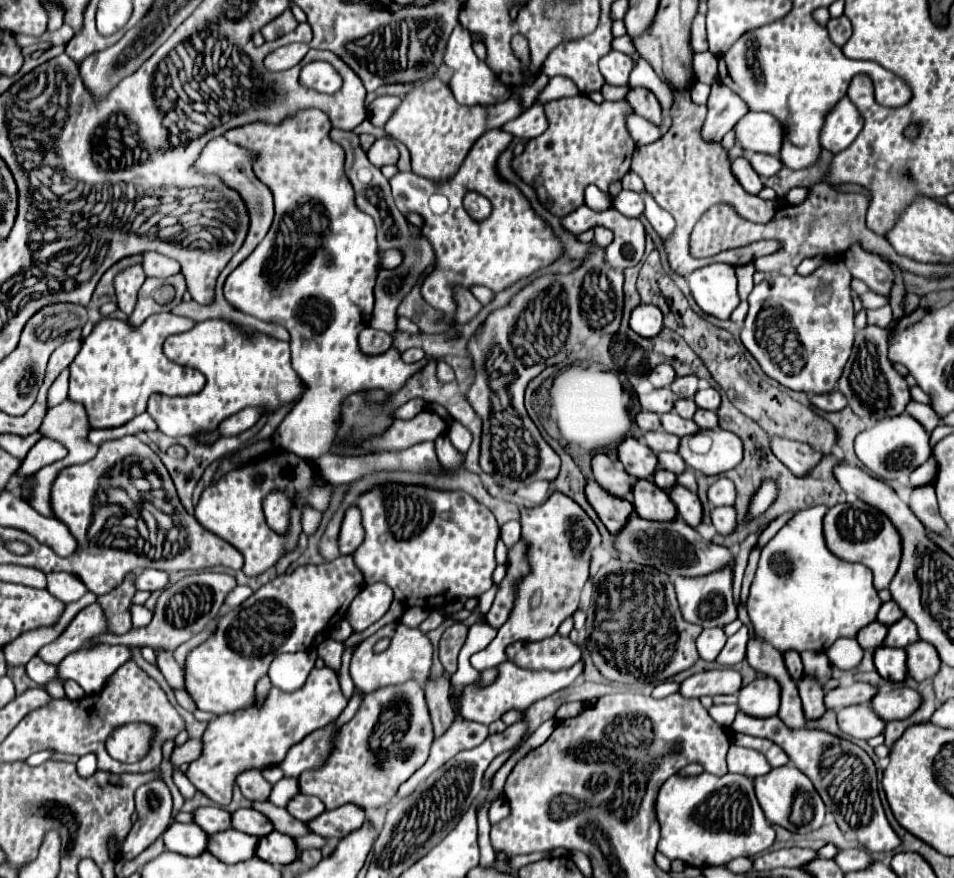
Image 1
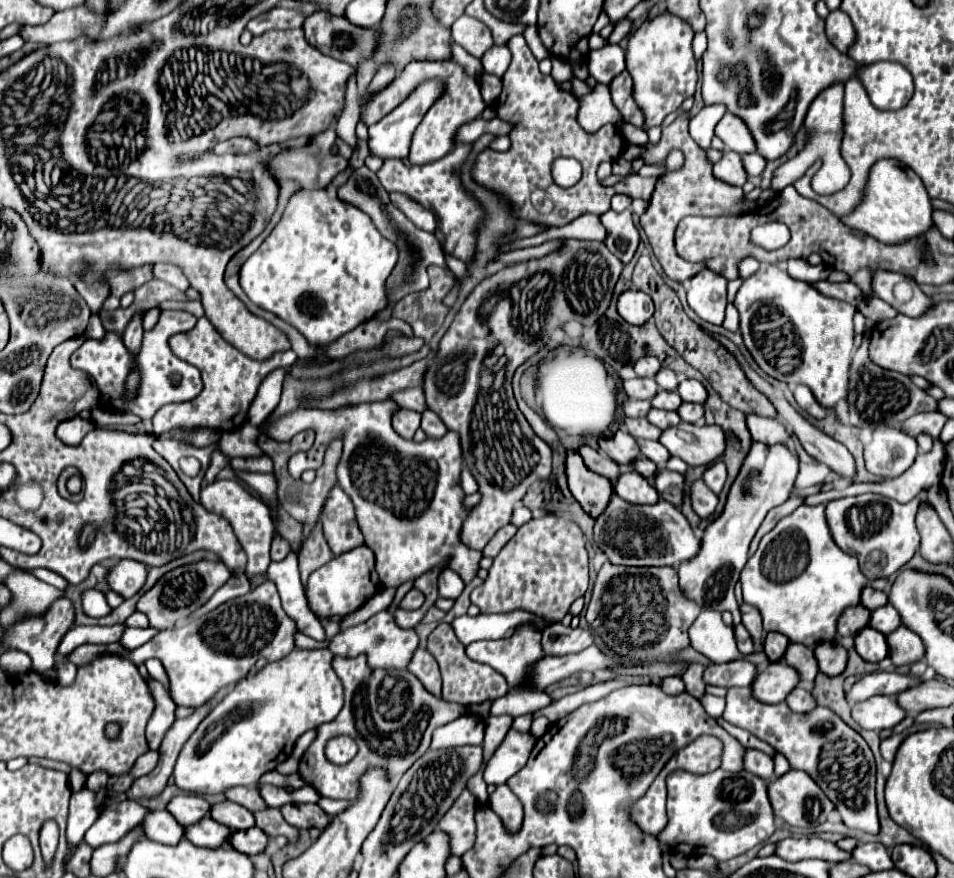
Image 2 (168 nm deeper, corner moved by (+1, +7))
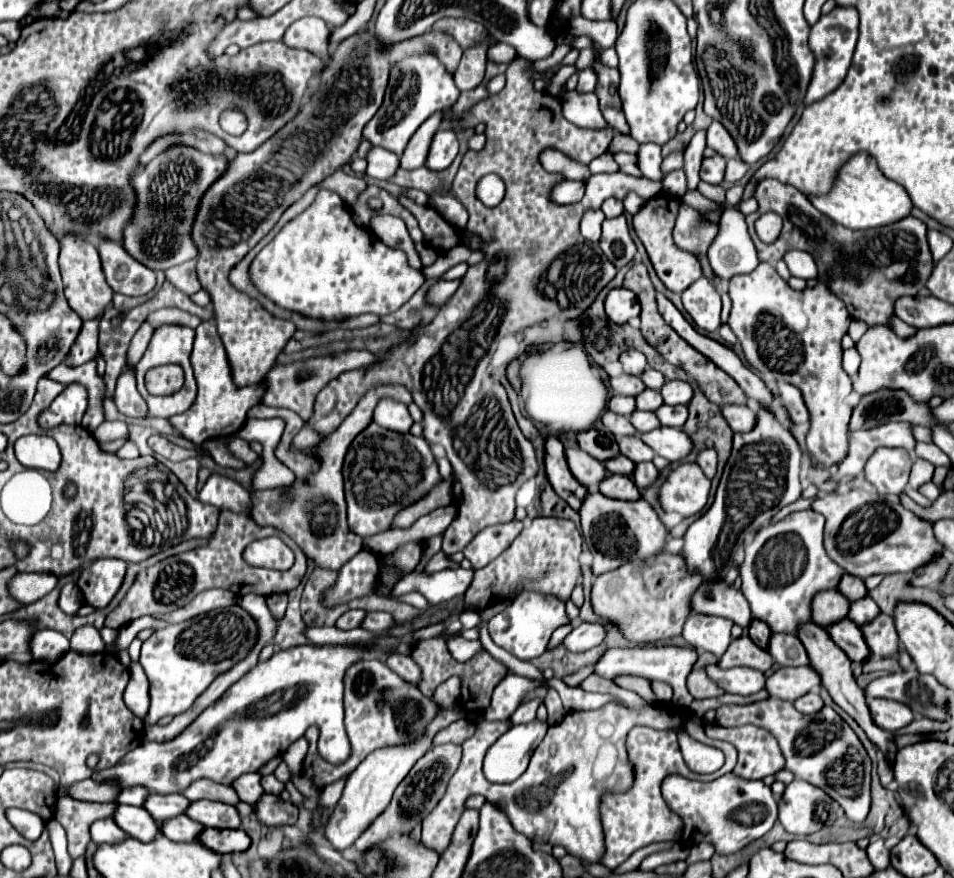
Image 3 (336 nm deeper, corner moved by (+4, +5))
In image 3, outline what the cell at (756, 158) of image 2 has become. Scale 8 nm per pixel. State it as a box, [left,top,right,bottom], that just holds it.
[724,158,748,184]

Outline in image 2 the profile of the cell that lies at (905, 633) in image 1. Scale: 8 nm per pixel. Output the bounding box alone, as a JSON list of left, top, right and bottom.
[869,604,901,634]

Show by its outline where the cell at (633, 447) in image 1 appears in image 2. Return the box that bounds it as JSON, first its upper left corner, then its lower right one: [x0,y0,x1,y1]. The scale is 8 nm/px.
[599,430,641,464]

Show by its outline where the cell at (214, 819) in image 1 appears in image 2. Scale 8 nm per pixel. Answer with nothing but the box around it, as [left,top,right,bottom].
[167,794,211,826]

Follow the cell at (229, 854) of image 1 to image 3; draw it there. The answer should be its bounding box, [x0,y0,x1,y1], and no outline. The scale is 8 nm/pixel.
[160,814,204,842]

